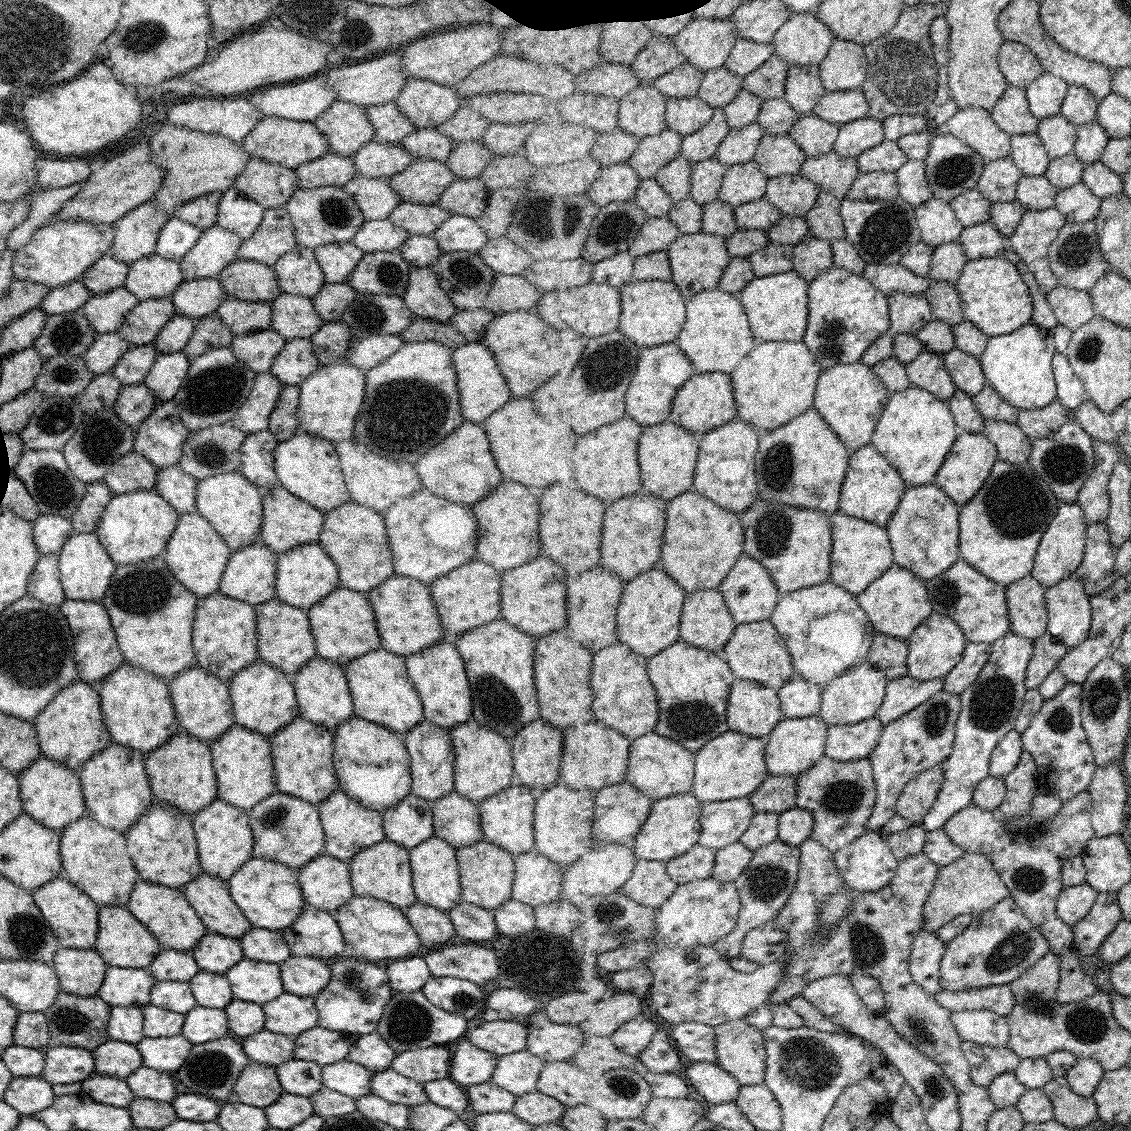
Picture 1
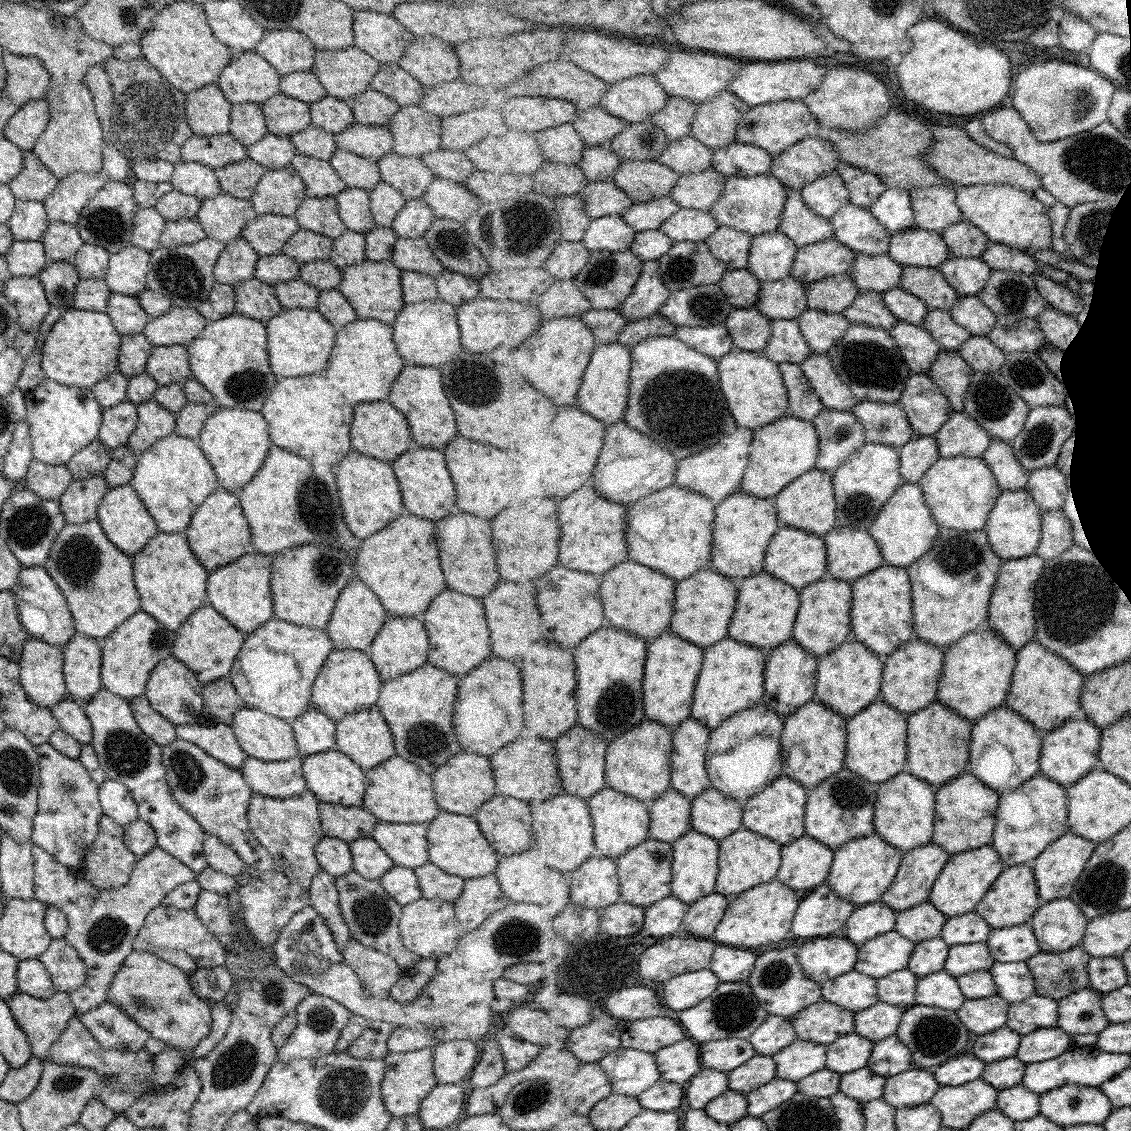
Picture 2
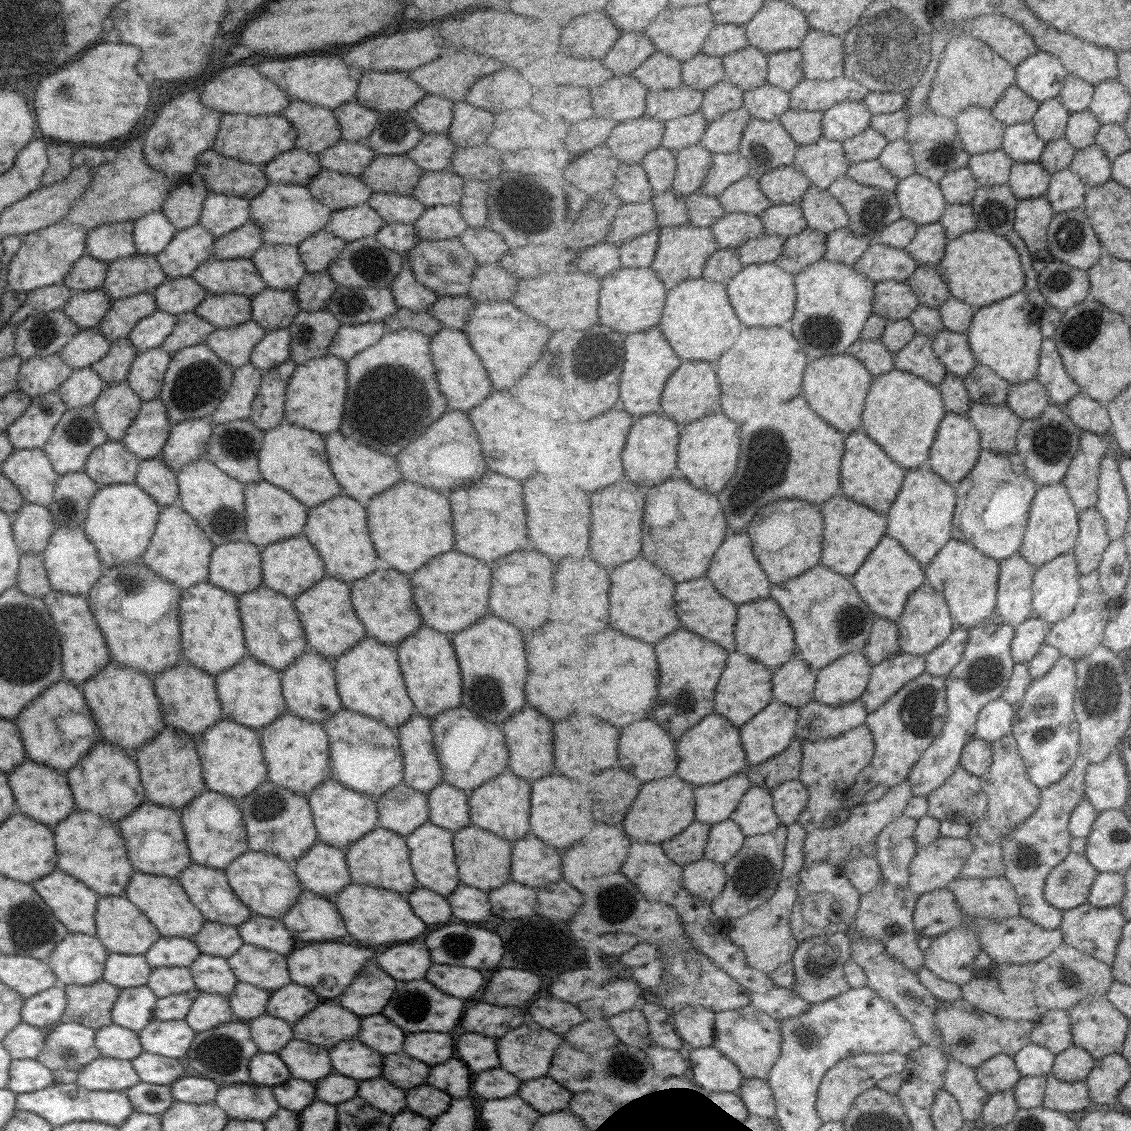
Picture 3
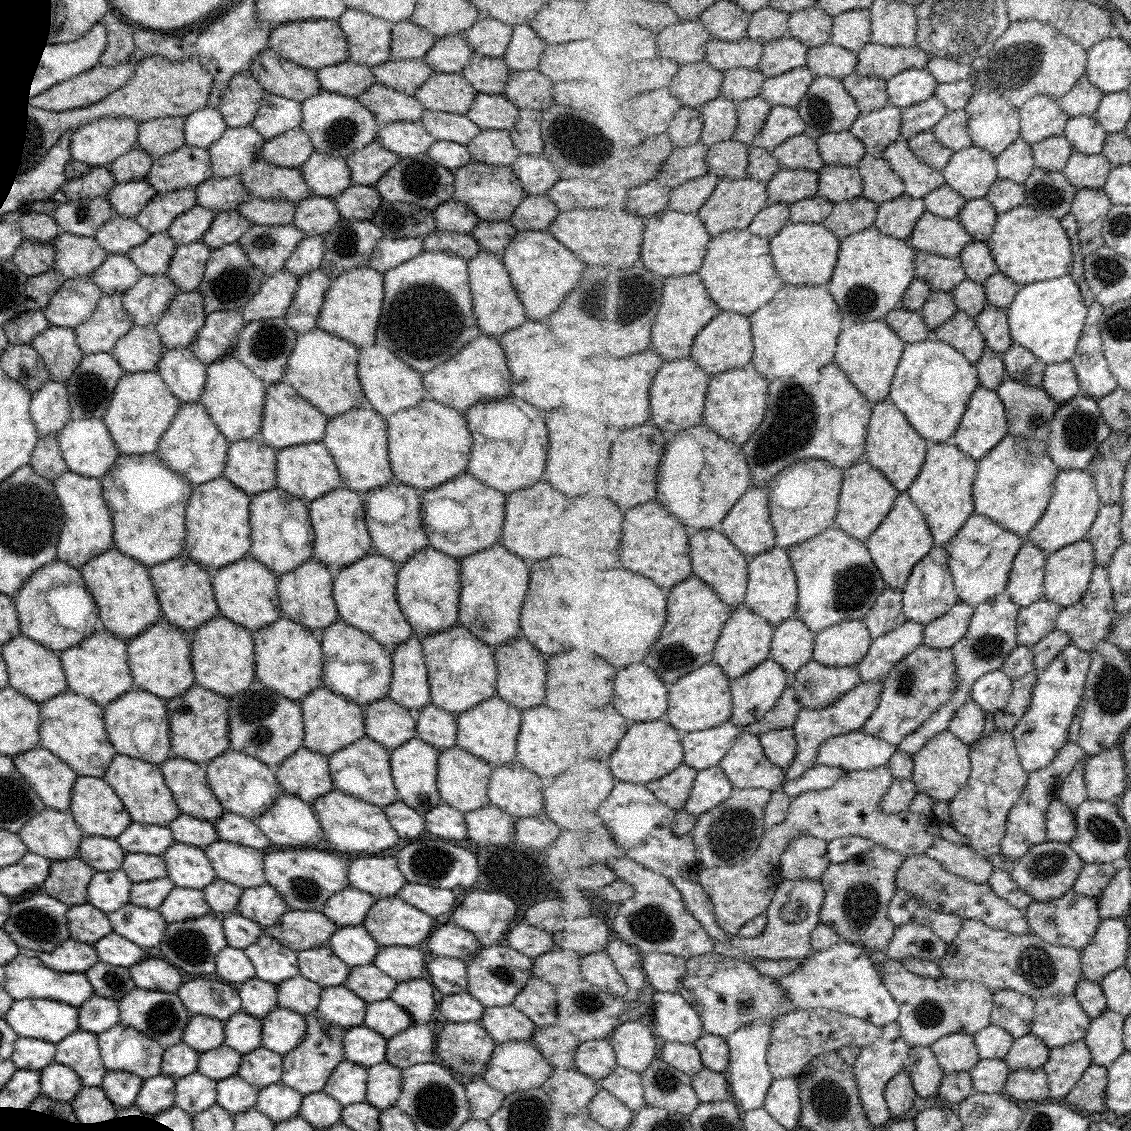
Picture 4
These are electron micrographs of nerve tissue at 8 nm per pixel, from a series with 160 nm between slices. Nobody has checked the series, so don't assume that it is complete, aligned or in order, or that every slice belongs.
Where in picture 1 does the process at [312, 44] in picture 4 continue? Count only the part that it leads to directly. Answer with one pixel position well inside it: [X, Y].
[290, 144]

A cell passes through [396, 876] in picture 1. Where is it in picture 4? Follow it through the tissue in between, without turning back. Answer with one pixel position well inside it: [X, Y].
[362, 771]

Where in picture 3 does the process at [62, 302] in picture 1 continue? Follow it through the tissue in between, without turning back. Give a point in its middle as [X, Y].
[51, 299]

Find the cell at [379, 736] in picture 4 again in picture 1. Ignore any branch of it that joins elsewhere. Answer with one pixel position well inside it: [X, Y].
[409, 823]

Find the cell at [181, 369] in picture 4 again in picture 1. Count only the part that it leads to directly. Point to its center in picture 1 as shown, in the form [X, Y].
[177, 489]

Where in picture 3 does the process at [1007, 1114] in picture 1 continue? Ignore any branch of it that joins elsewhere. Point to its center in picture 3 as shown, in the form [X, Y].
[1002, 1108]

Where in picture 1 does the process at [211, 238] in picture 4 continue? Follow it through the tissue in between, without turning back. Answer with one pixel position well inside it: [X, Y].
[210, 332]

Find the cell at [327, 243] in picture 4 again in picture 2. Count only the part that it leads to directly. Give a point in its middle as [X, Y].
[750, 329]

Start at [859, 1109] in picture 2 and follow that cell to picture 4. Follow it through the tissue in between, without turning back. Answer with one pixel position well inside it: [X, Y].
[282, 1030]

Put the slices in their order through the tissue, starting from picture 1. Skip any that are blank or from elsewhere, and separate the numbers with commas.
1, 2, 3, 4

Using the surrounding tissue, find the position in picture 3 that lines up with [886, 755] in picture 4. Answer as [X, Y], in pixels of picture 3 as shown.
[891, 790]

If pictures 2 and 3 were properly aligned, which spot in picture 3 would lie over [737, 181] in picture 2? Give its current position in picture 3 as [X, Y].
[315, 179]

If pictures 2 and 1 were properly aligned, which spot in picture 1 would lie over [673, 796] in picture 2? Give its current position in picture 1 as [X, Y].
[446, 805]

